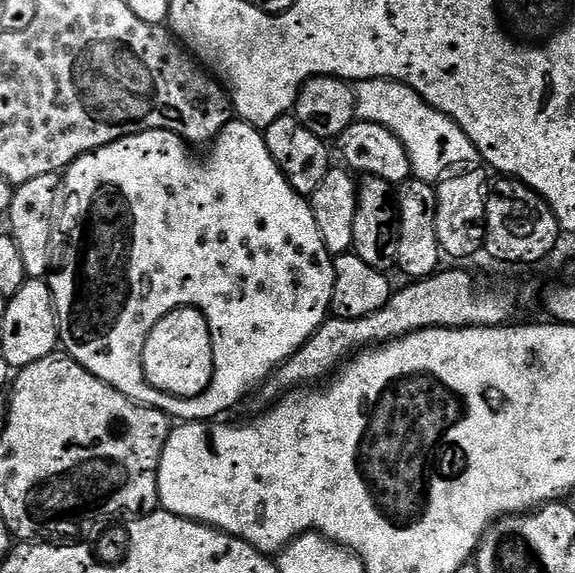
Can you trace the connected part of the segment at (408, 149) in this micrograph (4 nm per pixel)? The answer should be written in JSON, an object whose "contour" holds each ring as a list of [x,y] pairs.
{"contour":[[[371,78],[355,83],[354,91],[356,118],[362,122],[378,124],[396,137],[408,157],[412,177],[435,184],[449,172],[481,165],[480,153],[470,136],[462,132],[462,128],[453,118],[435,110],[405,82],[395,82],[389,78]]]}

